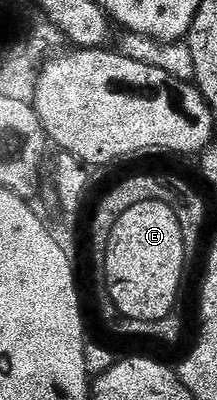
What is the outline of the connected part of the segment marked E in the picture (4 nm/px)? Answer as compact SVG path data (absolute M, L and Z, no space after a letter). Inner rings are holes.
M141 201L133 209L121 213L121 221L113 225L113 233L107 239L107 251L101 258L103 275L107 278L105 290L118 314L124 320L161 322L175 311L179 299L179 286L185 278L187 266L186 247L182 241L181 227L173 208L161 201Z

